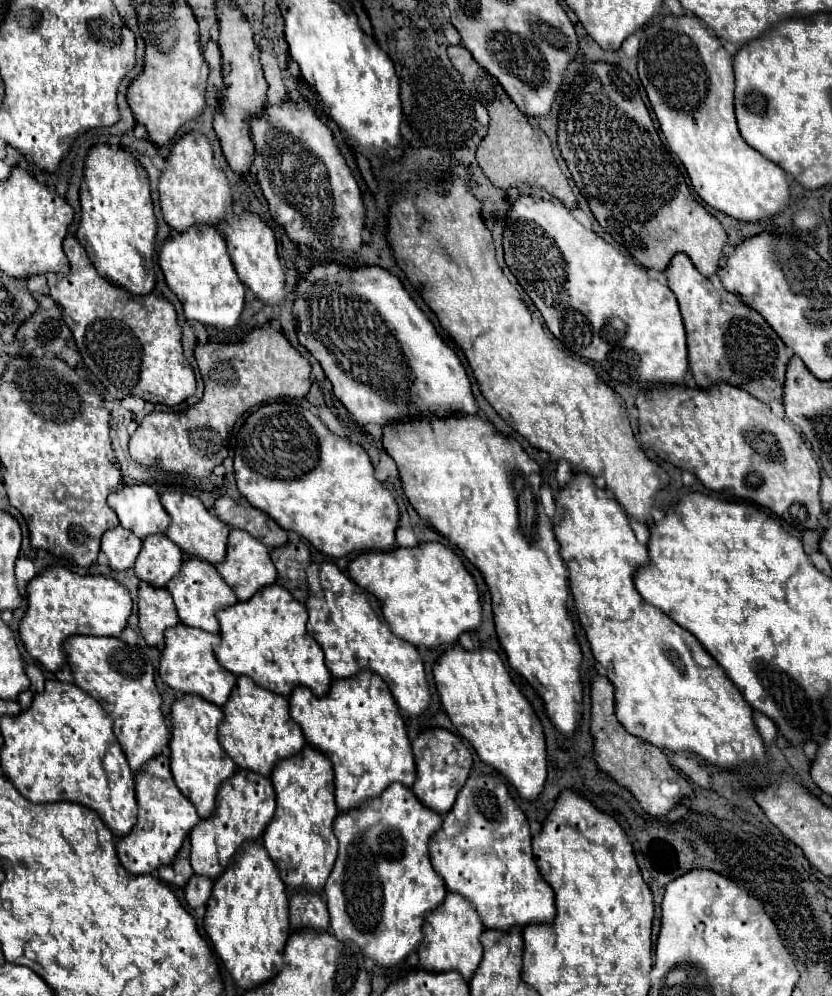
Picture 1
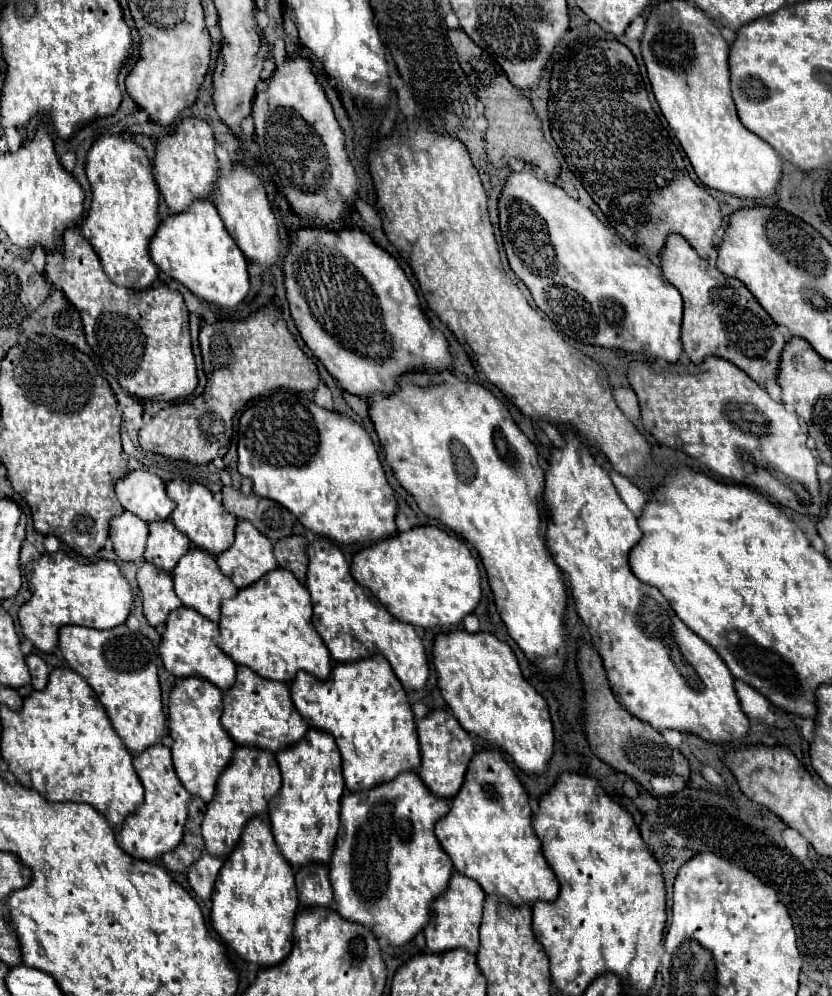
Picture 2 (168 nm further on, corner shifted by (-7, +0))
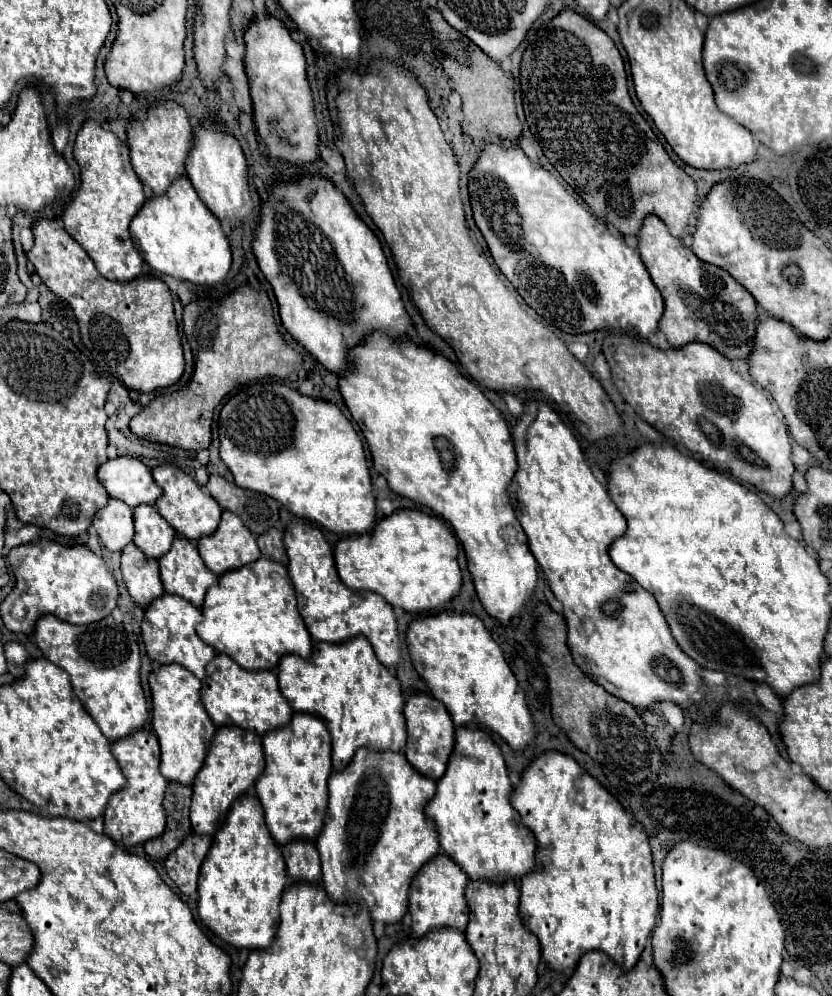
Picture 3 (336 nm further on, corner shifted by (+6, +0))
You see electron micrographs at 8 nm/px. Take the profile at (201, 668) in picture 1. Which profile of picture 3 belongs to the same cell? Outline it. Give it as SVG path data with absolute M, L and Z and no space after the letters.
M170 593L156 597L152 601L152 605L148 605L148 609L144 611L144 621L142 621L142 639L144 639L150 659L154 659L156 663L162 663L162 665L164 663L180 663L190 673L194 673L198 679L204 679L206 665L216 655L216 651L214 651L214 647L204 643L196 633L200 615L202 615L200 609L182 597L176 597Z

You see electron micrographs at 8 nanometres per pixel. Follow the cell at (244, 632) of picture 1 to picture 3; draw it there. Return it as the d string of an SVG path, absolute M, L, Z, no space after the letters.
M258 559L236 571L228 571L220 575L218 583L212 585L204 597L202 621L198 623L196 631L204 643L212 645L218 653L230 655L236 663L240 663L240 667L248 671L274 669L282 659L282 655L286 653L308 657L312 651L312 637L308 635L308 629L296 609L296 595L294 595L294 585L290 581L290 575L284 565L272 559Z

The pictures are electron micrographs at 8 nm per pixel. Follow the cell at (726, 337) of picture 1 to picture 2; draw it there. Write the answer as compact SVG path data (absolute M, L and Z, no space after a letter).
M671 235L665 243L661 271L683 297L685 311L681 343L693 365L701 365L705 357L713 355L733 363L759 385L777 381L781 353L787 339L739 279L729 279L717 269L709 269L709 263L701 259L697 251L685 239L681 239L681 235Z

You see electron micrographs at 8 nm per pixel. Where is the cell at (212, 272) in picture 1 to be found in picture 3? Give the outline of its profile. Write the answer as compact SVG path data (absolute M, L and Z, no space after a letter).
M186 175L174 179L164 195L150 197L130 223L130 235L142 259L156 271L196 283L216 285L230 269L230 245L218 217L198 199Z

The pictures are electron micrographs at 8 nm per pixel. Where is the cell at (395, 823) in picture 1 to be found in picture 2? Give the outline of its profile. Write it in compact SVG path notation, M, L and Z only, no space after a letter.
M401 773L401 775L397 775L397 779L385 783L385 787L375 787L373 791L359 791L357 795L345 793L343 799L341 799L341 829L339 829L339 837L337 837L337 843L335 843L335 853L333 853L331 863L329 863L329 879L331 879L331 887L333 887L333 895L335 895L335 911L337 911L345 921L357 921L357 923L365 925L367 929L371 929L371 933L373 933L377 939L385 937L385 939L389 941L389 945L393 945L393 947L403 947L403 945L407 945L417 933L421 933L421 931L425 929L425 925L429 923L429 909L431 909L431 903L447 891L449 879L451 879L451 875L453 875L451 859L445 855L445 851L441 851L441 845L437 843L435 833L433 833L435 823L437 823L447 811L449 811L449 801L447 801L447 799L433 797L431 791L423 785L423 781L419 779L417 773Z

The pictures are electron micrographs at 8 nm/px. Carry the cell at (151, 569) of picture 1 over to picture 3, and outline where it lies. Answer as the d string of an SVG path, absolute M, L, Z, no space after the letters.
M148 503L138 505L134 509L134 525L134 543L142 549L144 555L154 559L160 559L160 555L164 555L170 549L176 537L176 531L170 527L170 523L164 521L156 507Z

